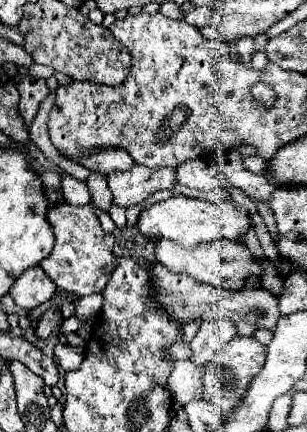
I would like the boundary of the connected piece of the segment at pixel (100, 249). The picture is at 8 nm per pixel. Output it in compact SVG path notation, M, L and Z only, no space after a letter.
M53 205L49 209L49 221L55 229L55 247L49 255L49 259L43 259L41 269L47 273L47 277L59 287L69 293L75 293L77 297L101 293L115 271L117 257L113 253L115 239L111 233L105 235L101 229L101 223L93 211L91 205L77 207L77 205Z

